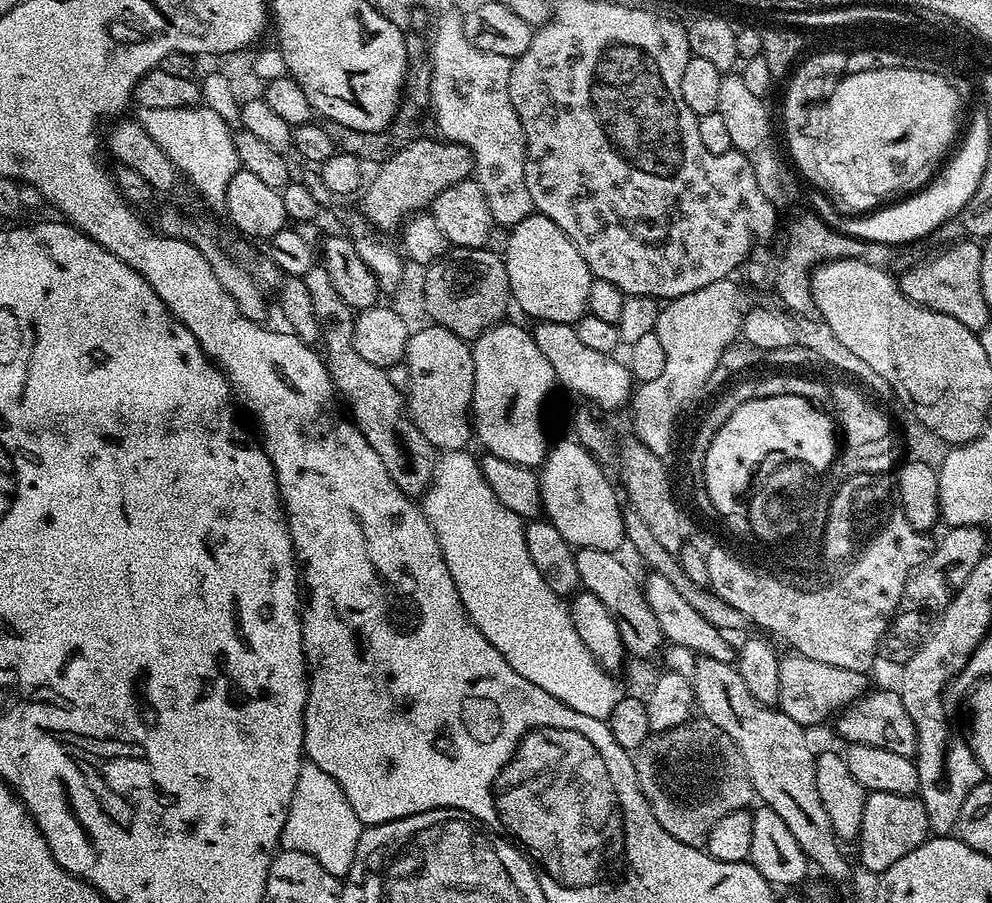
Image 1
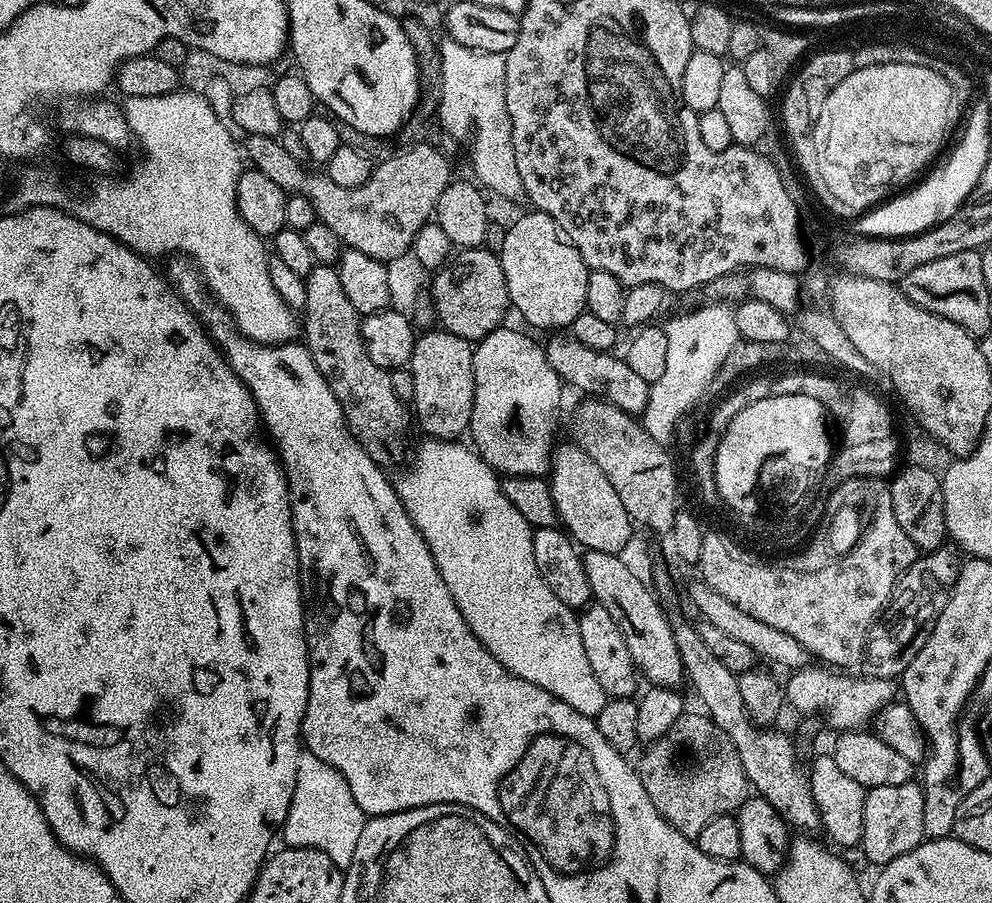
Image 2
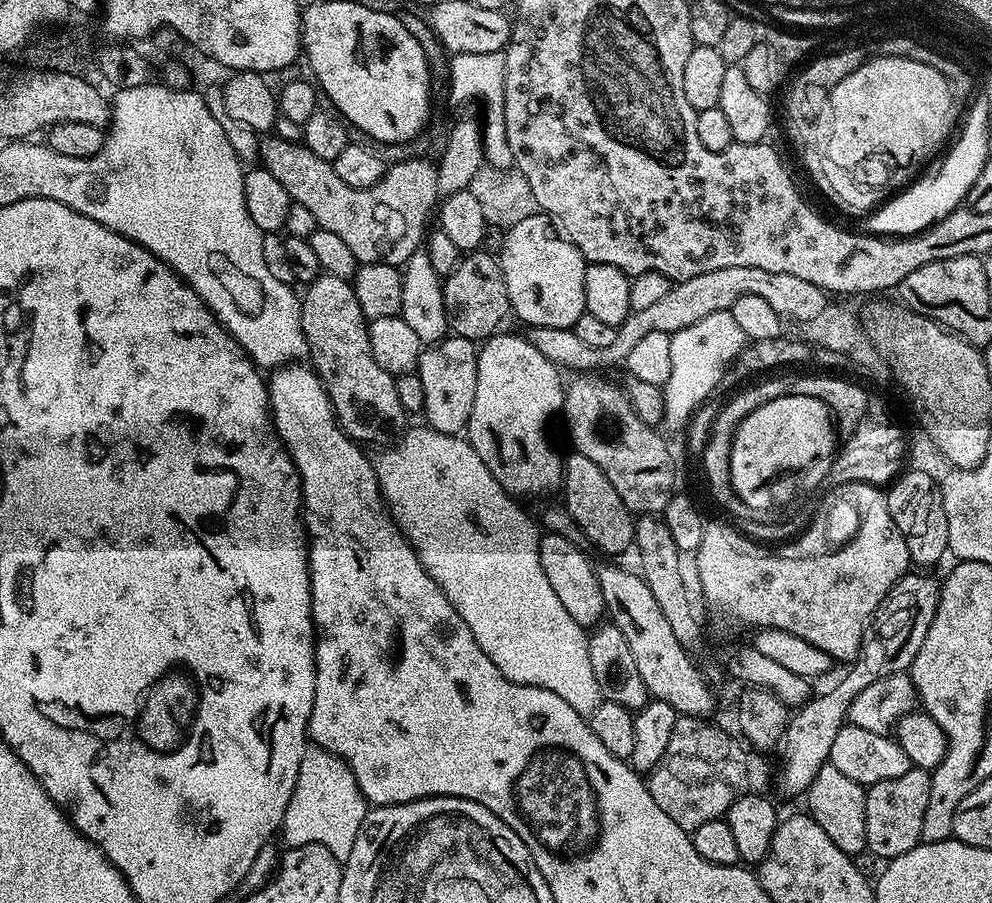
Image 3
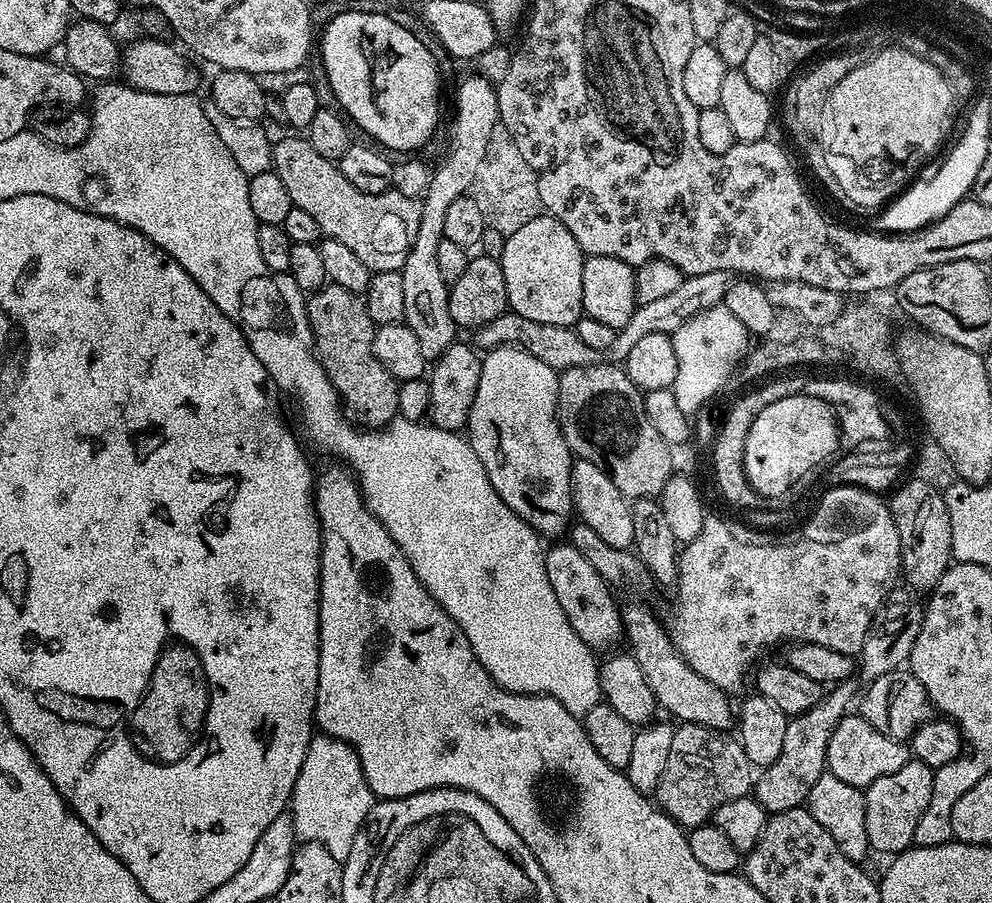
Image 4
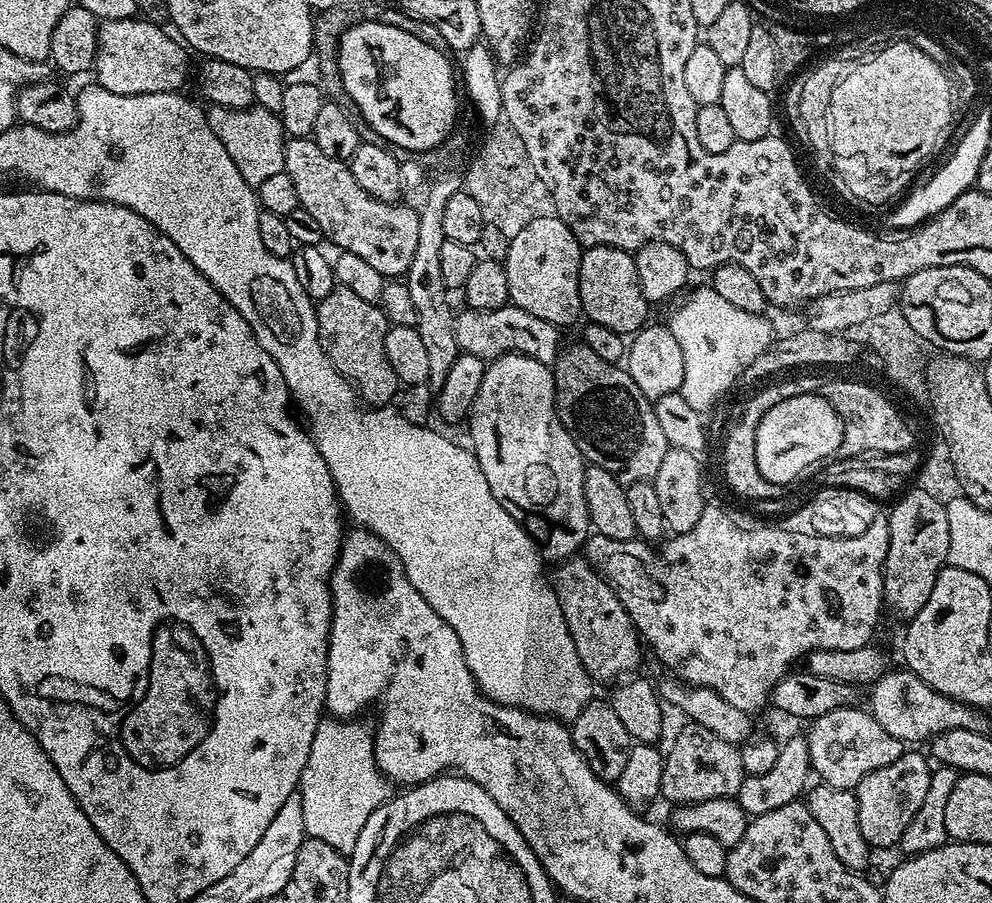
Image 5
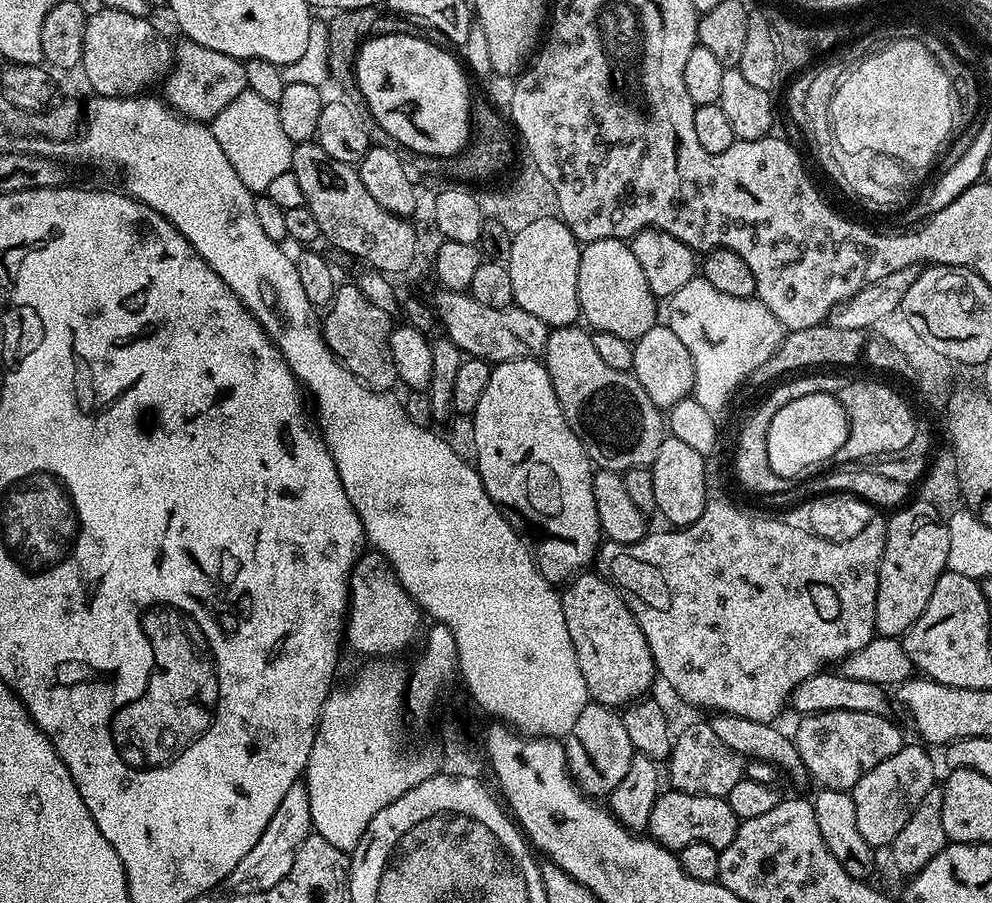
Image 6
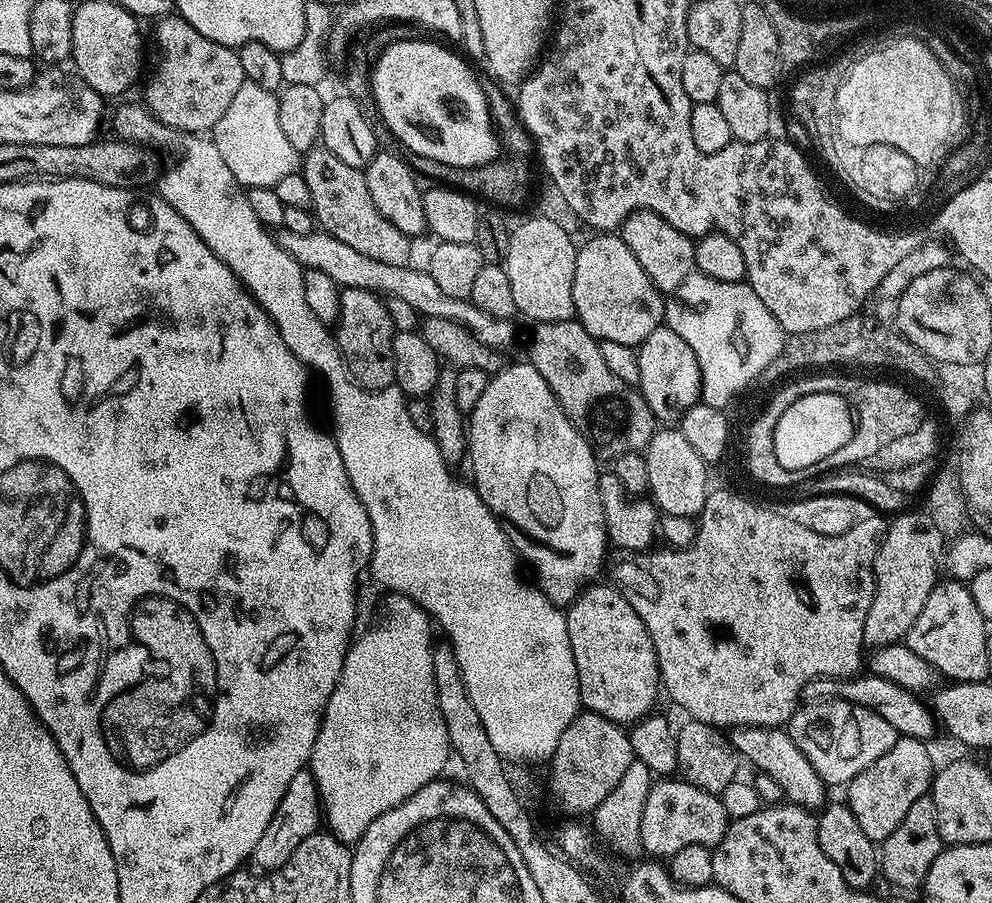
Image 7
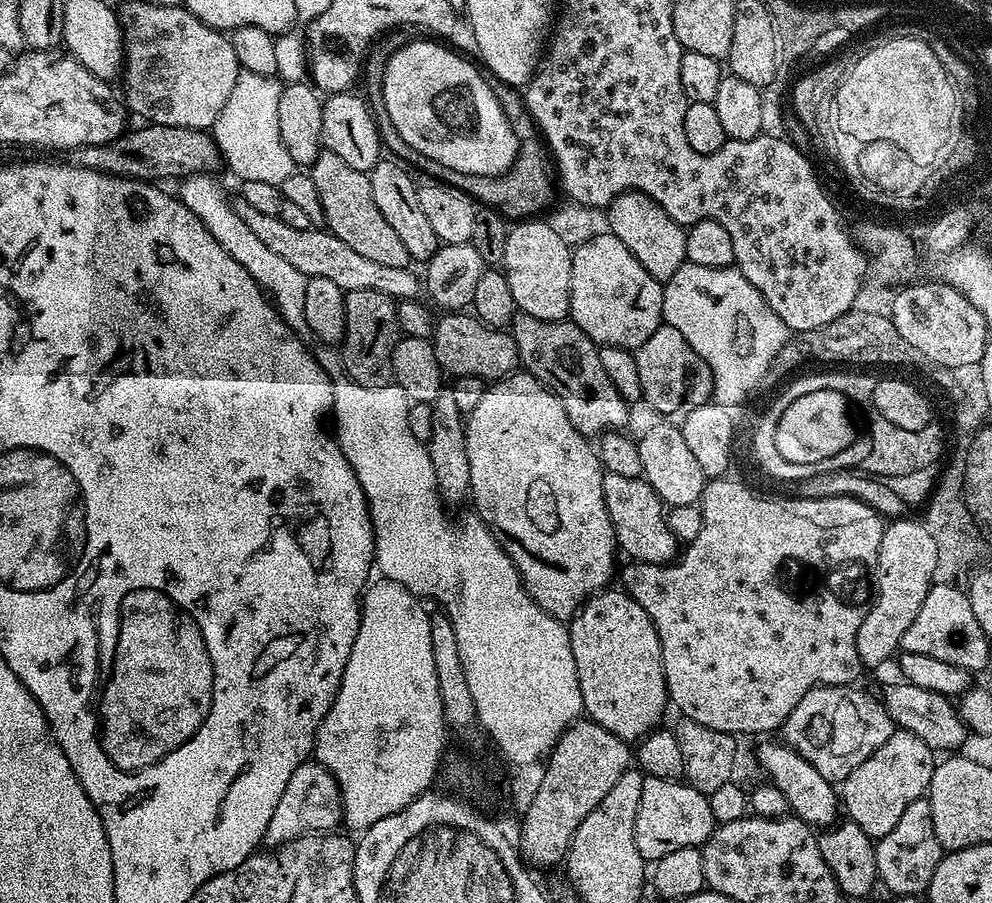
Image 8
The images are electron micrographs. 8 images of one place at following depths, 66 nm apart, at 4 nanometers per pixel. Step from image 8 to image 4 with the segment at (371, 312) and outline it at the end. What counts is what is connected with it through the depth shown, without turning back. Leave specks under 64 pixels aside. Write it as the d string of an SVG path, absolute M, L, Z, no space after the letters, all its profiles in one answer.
M329 282L311 293L306 303L310 330L316 343L316 357L340 395L344 415L364 430L386 427L398 416L400 384L374 354L374 334L378 324L370 318L364 296Z

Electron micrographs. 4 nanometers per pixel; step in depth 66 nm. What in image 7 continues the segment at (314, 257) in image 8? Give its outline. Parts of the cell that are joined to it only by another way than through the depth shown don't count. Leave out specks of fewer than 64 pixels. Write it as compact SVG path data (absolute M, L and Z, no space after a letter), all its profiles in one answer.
M281 228L275 233L278 246L294 258L301 268L305 270L322 270L322 274L330 274L334 282L340 285L341 289L365 288L379 294L381 297L402 298L414 310L424 318L450 318L450 322L458 322L478 342L497 350L505 350L516 340L515 323L512 320L494 318L494 314L486 314L486 310L478 310L471 299L450 298L434 282L434 278L423 267L415 266L390 266L387 262L377 262L375 258L366 258L359 250L346 246L346 242L338 242L329 232L313 230L310 234L294 234L294 230Z

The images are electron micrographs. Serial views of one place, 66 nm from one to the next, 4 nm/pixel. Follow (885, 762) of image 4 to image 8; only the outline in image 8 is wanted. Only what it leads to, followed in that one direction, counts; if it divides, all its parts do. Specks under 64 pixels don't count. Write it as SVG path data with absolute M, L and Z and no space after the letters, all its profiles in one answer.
M825 686L811 688L790 710L790 718L786 718L782 729L783 743L788 744L822 778L833 782L843 782L853 770L862 766L886 738L894 731L890 714L886 714L883 703L876 700L860 686Z

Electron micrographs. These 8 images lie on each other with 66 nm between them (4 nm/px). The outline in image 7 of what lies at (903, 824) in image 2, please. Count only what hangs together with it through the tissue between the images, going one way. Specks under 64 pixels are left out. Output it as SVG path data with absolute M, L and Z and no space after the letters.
M900 736L874 762L872 766L866 766L862 774L858 774L846 785L846 803L848 809L858 818L858 826L862 826L862 834L874 842L883 842L898 830L898 822L906 818L910 806L918 802L932 787L934 767L932 768L932 756L928 753L929 745L923 740L915 740L909 736Z

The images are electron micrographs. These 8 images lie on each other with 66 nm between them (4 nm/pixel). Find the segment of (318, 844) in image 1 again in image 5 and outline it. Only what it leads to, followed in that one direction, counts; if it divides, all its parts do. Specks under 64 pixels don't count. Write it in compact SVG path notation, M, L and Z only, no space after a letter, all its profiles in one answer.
M352 718L321 719L318 730L314 730L314 742L310 742L310 758L306 758L306 766L302 770L299 794L302 798L302 820L304 831L318 842L326 842L326 846L334 846L334 850L351 854L354 842L358 842L358 834L362 834L362 826L366 826L366 818L378 810L390 798L390 781L383 776L376 765L376 745L373 733L364 724L356 724Z

